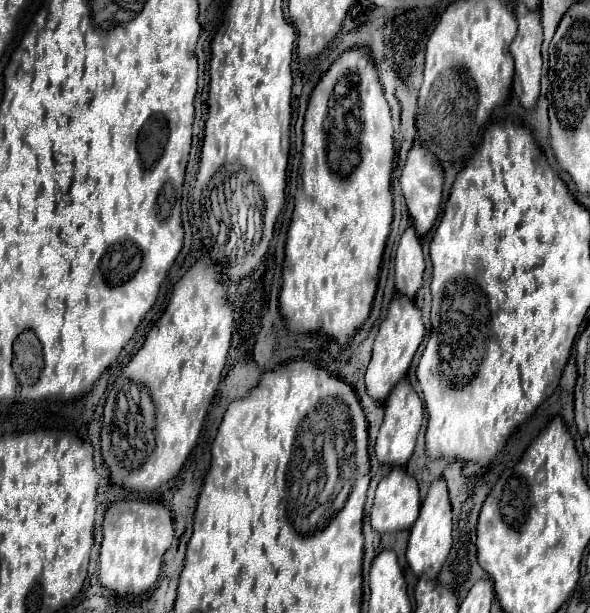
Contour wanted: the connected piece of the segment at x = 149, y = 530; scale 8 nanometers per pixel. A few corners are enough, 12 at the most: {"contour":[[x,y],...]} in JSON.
{"contour":[[120,500],[104,516],[100,584],[148,592],[174,538],[160,502]]}

